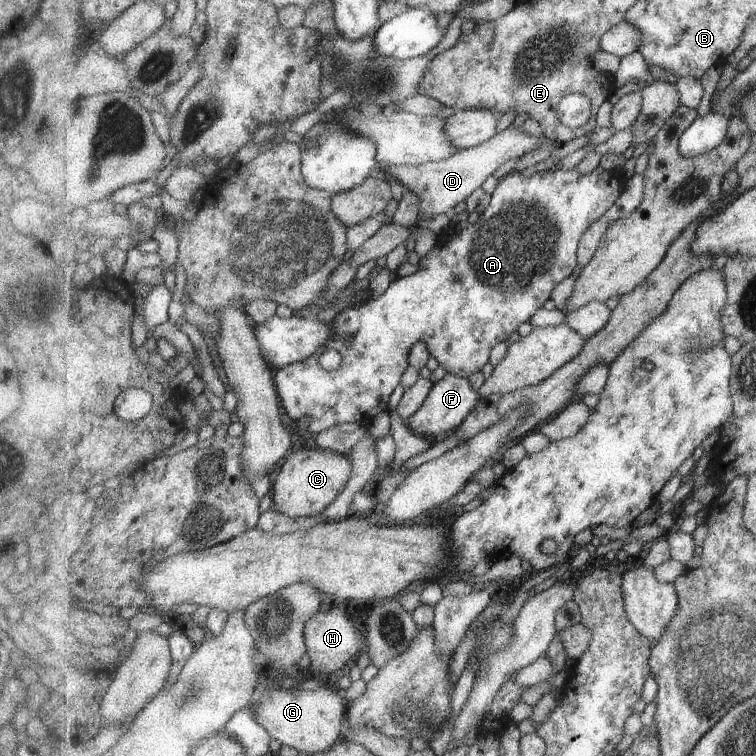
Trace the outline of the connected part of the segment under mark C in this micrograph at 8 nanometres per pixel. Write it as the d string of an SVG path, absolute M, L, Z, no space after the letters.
M319 447L296 450L286 459L274 480L272 508L291 518L319 516L345 490L352 472L349 455Z

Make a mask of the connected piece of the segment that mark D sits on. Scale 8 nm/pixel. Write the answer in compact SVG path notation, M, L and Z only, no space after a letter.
M517 126L507 127L500 131L491 140L483 142L470 149L461 149L455 156L449 156L441 162L426 162L421 166L393 166L389 165L384 171L375 171L375 177L383 177L390 182L397 181L404 184L408 190L413 190L421 198L421 218L423 216L437 216L447 213L450 208L457 206L459 202L465 202L475 190L486 183L487 178L498 172L499 166L507 160L519 160L521 156L539 148L542 140L536 135L523 132Z

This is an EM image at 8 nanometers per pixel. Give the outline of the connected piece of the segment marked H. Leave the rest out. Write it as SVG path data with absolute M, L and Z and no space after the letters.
M332 602L331 610L319 612L308 620L304 630L309 656L315 660L315 668L329 668L331 674L343 667L350 667L357 659L355 654L366 645L363 643L362 633L355 628L347 612L341 608L333 608L333 606L335 604Z

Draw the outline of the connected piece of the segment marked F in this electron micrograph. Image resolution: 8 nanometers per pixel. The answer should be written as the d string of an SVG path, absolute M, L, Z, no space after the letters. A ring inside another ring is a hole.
M446 373L440 381L437 381L433 385L423 406L411 418L408 418L406 423L417 434L427 437L430 440L440 440L445 436L455 433L467 416L475 410L481 399L480 392L475 390L470 379Z

